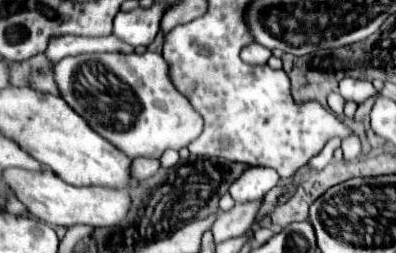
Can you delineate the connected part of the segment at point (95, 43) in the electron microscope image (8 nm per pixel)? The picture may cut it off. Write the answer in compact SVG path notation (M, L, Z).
M65 35L65 37L57 37L49 43L47 59L51 61L51 65L55 65L59 59L63 59L67 55L119 51L119 47L121 47L121 53L135 51L131 45L123 43L115 35L107 35L107 37L73 37L73 35Z

